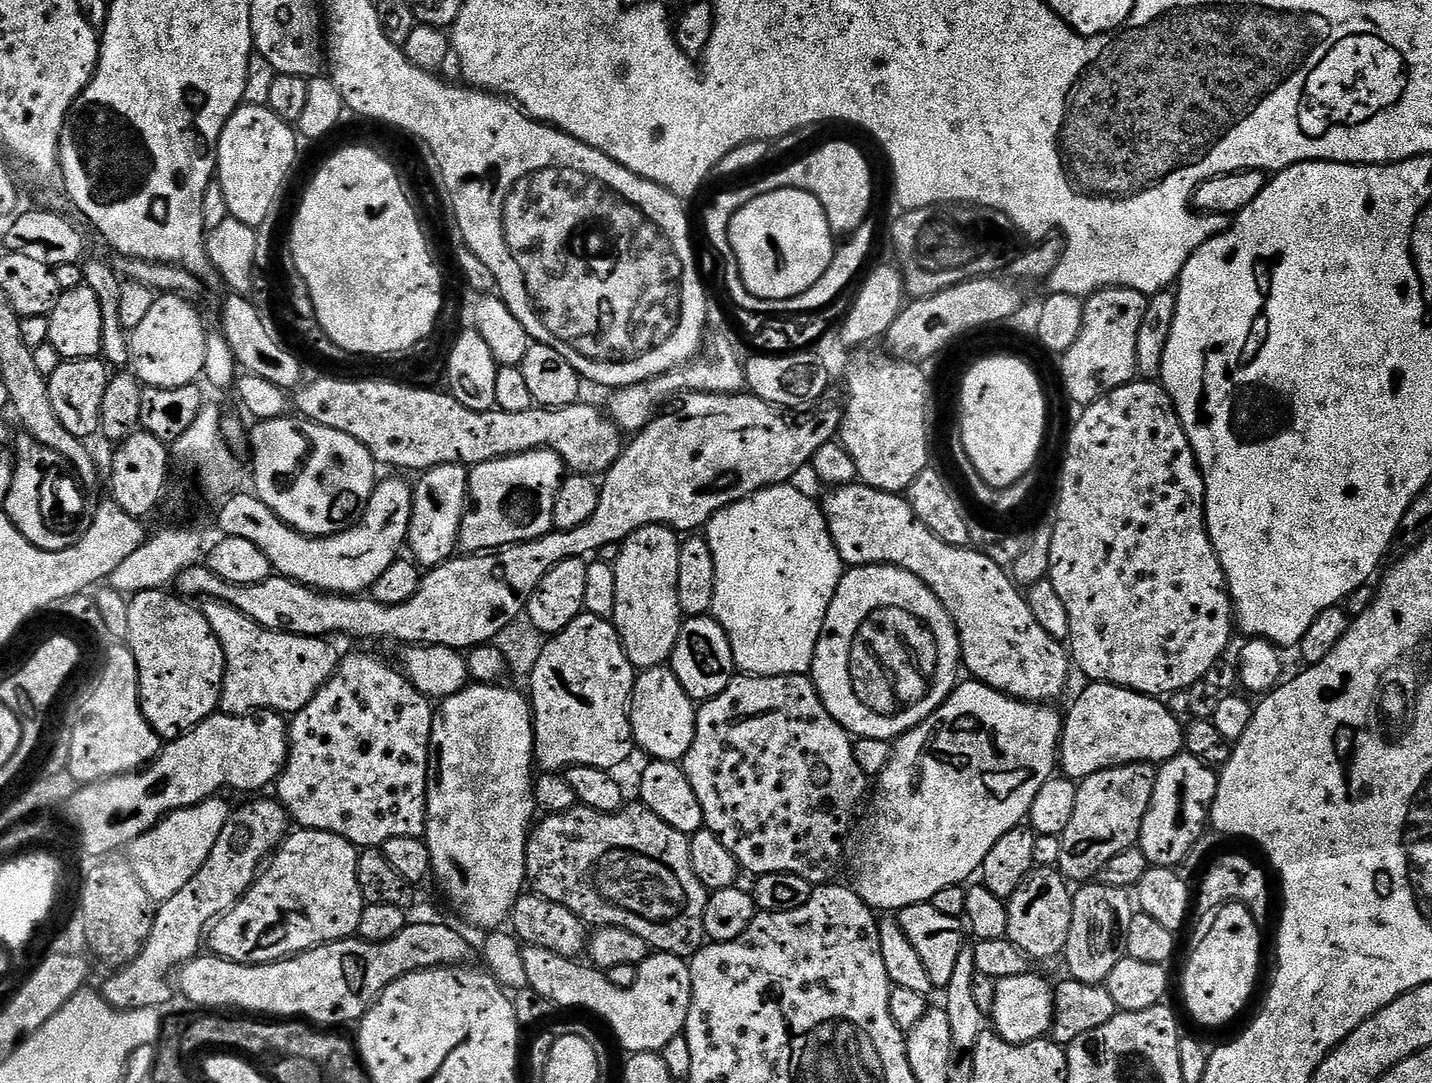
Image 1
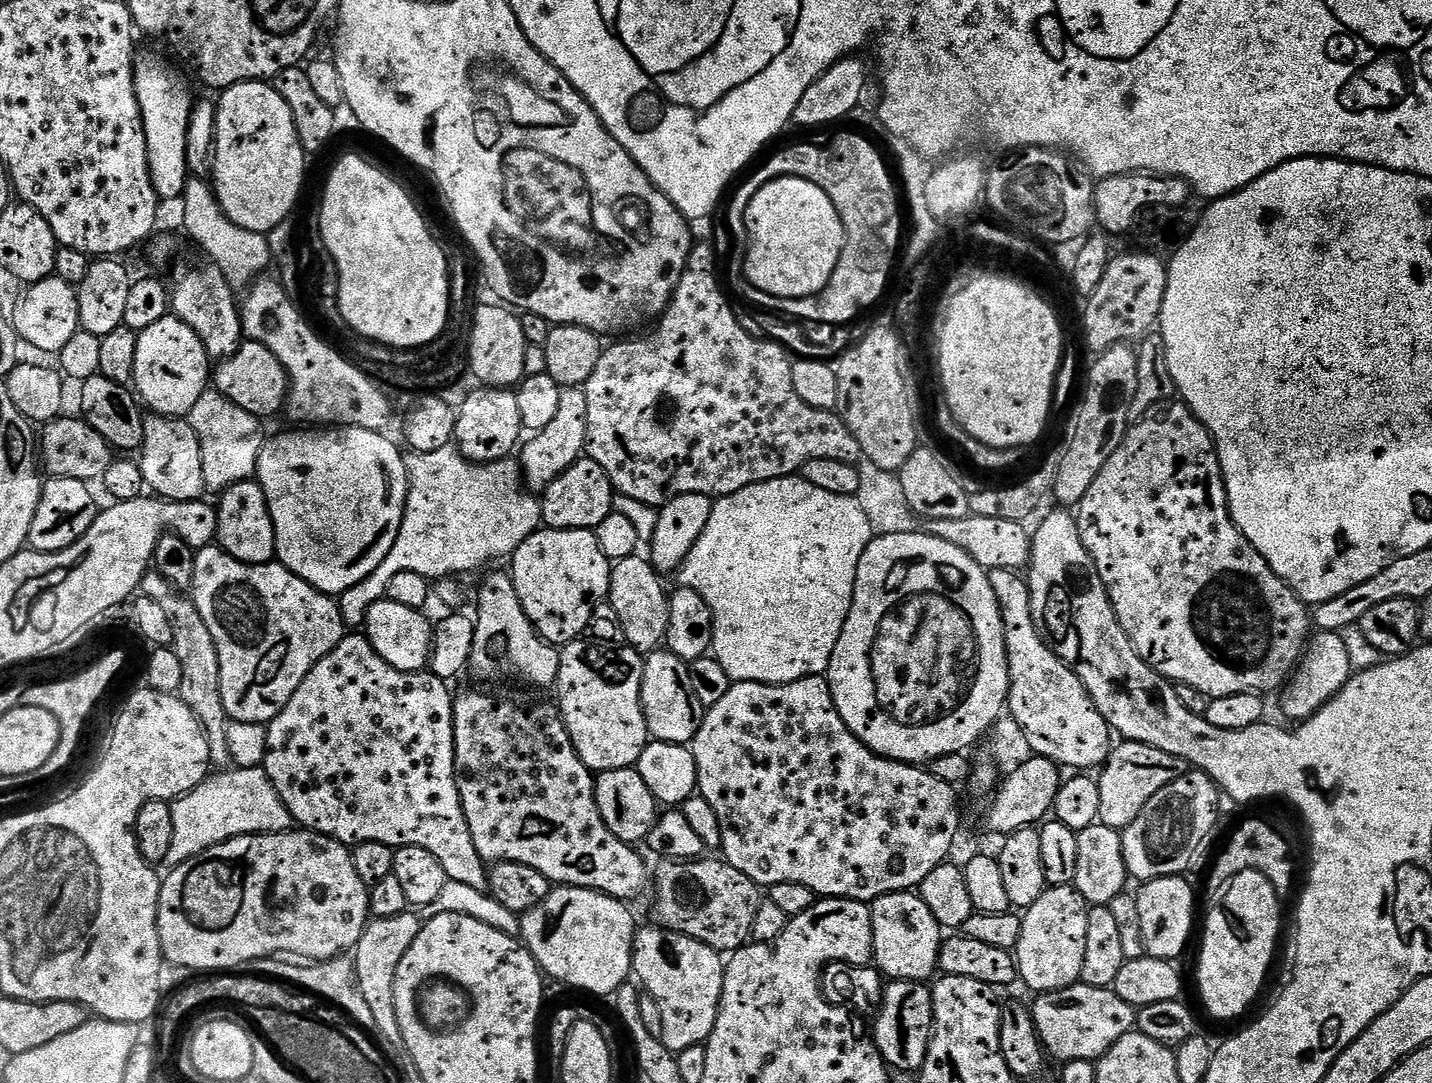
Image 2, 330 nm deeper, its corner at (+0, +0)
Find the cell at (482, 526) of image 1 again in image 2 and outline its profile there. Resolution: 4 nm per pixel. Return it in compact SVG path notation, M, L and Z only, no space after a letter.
M583 387L564 388L558 402L558 414L546 430L535 433L528 445L518 452L518 464L522 469L522 480L529 489L543 490L555 482L575 460L581 459L586 445L586 394Z

